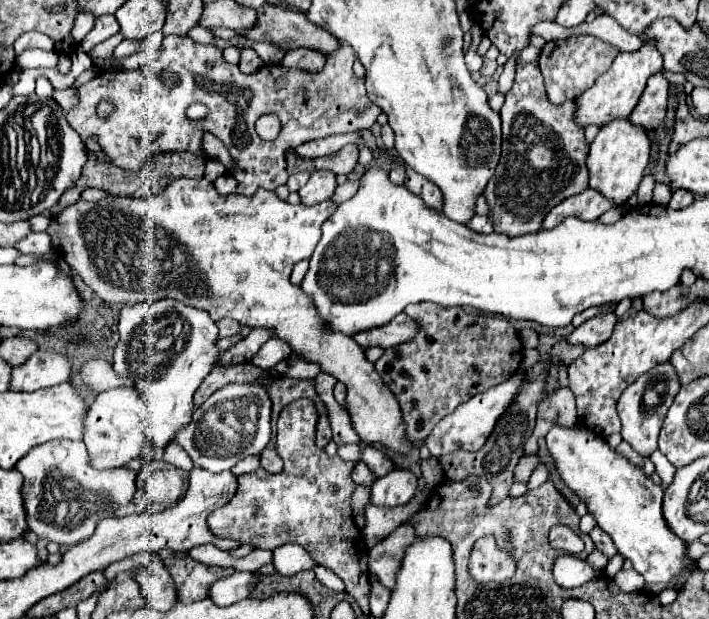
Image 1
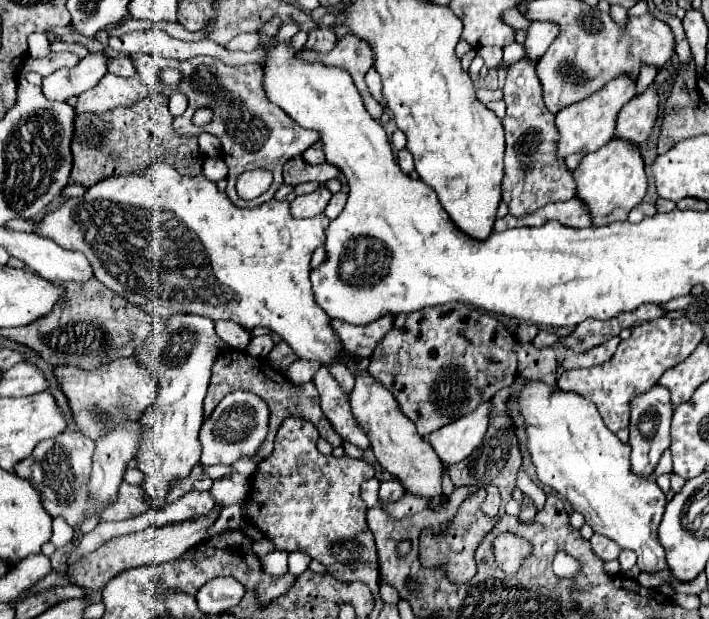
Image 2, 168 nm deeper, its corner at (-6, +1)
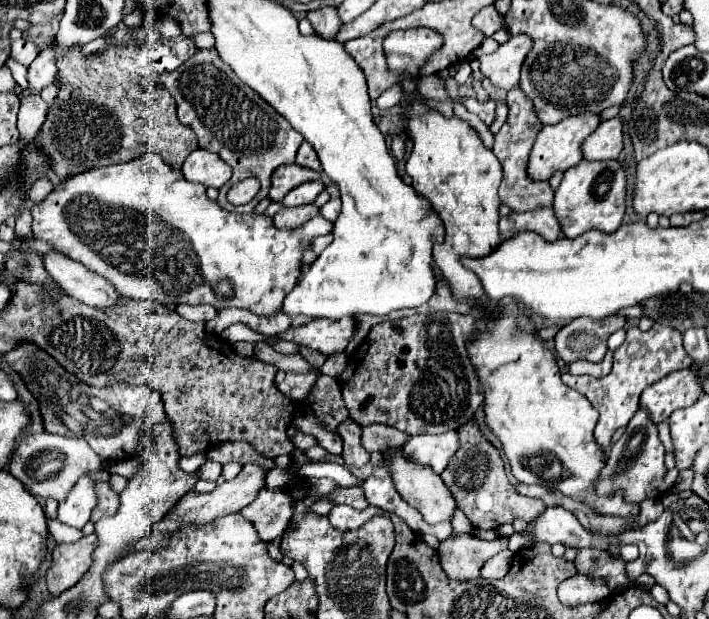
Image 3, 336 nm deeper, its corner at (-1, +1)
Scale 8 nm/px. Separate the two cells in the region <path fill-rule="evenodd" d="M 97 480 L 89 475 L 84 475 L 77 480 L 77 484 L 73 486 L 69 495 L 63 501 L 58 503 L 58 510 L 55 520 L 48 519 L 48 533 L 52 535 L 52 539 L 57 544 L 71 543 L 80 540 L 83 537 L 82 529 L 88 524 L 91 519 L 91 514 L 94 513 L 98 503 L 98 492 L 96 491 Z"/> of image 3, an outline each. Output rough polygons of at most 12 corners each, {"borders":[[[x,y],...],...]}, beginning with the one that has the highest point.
{"borders":[[[77,480],[56,519],[83,529],[98,503],[97,480]],[[48,519],[48,533],[57,544],[83,537],[82,529]]]}

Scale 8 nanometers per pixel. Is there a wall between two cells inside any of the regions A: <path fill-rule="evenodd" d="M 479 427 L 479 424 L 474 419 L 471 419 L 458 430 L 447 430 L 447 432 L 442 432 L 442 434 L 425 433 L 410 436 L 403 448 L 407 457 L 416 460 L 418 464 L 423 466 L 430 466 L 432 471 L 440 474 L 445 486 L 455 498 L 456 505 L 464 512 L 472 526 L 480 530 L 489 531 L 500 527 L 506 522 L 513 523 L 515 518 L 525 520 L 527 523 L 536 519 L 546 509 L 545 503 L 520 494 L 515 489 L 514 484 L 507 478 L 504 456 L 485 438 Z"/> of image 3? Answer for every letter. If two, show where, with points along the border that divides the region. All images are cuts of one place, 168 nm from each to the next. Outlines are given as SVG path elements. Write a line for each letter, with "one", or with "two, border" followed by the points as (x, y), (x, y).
A: two, border (458, 430), (458, 450), (450, 458), (450, 461), (440, 474)

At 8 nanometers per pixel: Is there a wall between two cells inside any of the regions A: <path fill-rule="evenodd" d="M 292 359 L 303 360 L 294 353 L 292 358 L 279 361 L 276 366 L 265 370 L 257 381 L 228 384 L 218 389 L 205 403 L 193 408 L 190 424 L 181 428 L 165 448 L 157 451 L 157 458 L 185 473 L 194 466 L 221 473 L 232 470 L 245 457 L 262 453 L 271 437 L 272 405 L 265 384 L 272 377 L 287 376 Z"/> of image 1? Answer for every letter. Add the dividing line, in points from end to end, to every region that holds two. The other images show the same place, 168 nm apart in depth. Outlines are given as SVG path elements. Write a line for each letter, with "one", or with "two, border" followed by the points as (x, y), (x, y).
A: two, border (174, 438), (184, 452), (195, 465)

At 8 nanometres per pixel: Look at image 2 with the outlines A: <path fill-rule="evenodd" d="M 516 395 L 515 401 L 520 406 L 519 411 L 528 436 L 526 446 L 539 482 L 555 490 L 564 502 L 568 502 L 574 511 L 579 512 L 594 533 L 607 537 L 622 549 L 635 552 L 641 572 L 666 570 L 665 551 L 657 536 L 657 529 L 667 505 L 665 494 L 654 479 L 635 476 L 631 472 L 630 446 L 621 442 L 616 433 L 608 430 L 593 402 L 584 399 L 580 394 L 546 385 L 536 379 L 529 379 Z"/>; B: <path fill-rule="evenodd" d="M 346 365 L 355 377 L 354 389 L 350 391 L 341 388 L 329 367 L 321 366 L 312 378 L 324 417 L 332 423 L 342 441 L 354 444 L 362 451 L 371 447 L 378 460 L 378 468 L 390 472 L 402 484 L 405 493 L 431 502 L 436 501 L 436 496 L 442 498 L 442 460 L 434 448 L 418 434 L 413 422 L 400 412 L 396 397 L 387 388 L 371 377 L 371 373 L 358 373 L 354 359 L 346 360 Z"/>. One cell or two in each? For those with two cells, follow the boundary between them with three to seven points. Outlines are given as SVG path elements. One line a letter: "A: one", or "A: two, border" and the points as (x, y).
A: one
B: two, border (350, 391), (348, 402), (352, 414), (367, 435), (371, 446)

